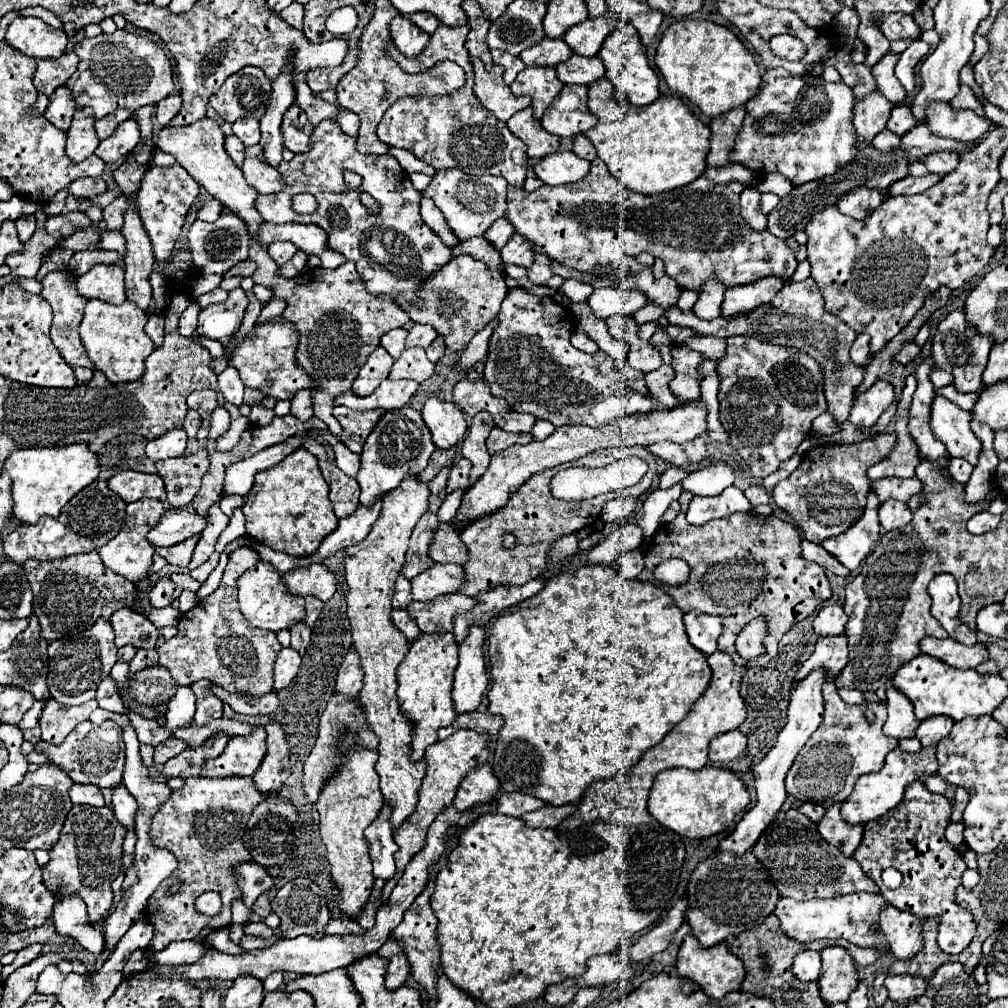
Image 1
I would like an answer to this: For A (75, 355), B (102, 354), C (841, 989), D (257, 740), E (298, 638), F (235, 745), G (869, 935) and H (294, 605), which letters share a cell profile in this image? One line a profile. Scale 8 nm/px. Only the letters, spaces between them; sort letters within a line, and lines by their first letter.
A
B
C
D F
E
G
H

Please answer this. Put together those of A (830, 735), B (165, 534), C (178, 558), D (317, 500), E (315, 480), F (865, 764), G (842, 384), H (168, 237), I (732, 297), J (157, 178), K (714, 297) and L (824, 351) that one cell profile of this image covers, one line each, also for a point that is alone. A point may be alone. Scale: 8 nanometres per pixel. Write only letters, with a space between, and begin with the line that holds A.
A F
B
C
D E
G L
H J
I
K

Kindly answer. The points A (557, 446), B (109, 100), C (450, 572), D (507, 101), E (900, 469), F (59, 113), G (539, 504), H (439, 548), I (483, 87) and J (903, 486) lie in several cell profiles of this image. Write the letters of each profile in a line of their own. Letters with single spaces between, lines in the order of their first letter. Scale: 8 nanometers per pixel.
A
B
C
D I
E
F
G
H
J

